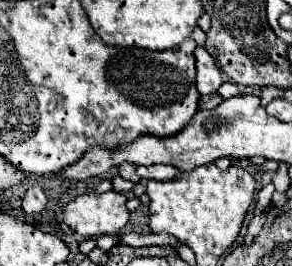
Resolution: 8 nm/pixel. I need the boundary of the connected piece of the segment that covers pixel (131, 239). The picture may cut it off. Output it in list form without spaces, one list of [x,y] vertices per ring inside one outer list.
[[[123,233],[121,241],[127,245],[171,245],[173,249],[181,245],[167,233]]]

